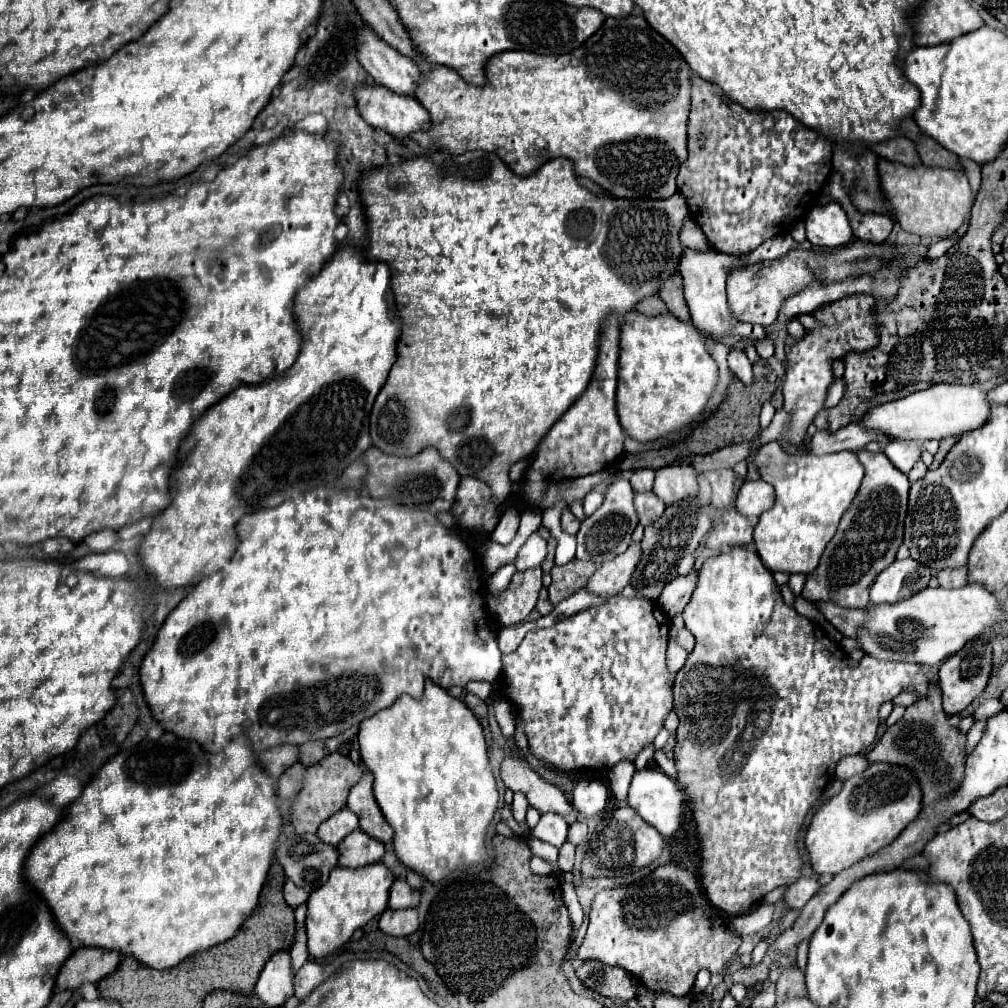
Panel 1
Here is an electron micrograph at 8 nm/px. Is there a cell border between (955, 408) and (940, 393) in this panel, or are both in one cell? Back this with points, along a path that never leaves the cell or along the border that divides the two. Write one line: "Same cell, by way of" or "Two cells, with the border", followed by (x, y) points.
Same cell, by way of (948, 401)

